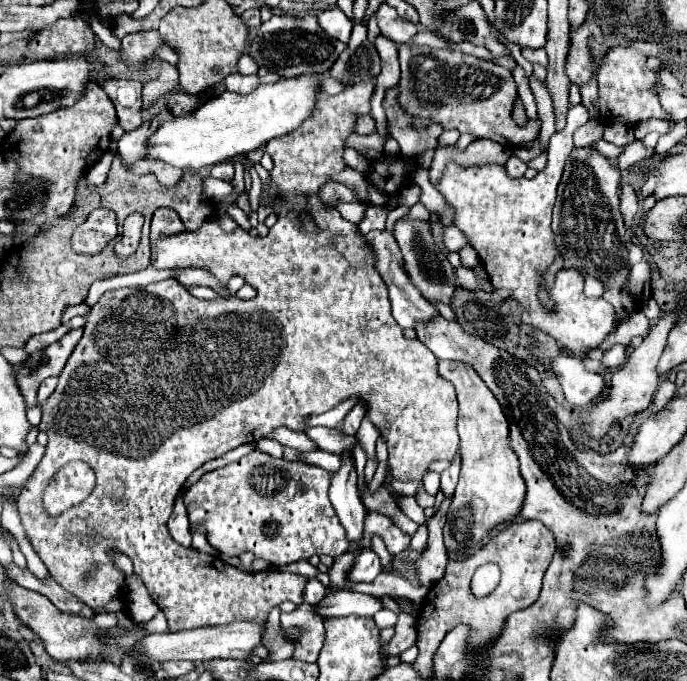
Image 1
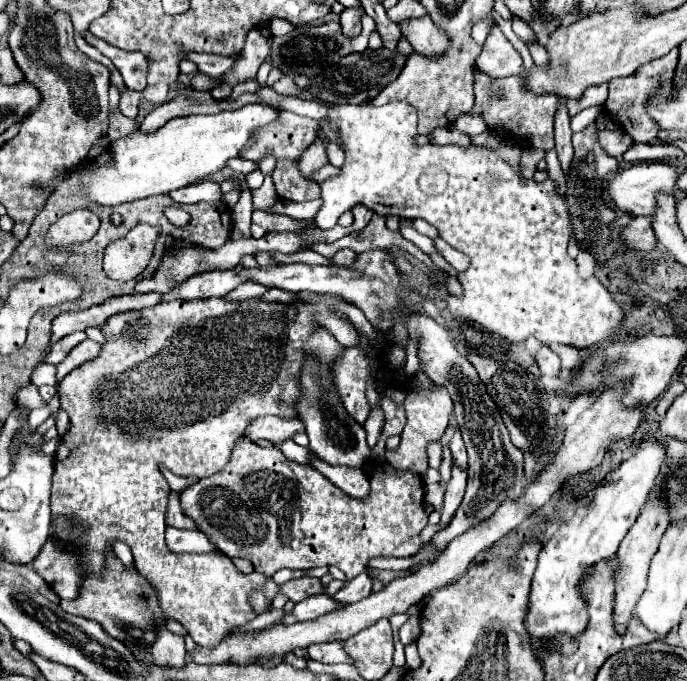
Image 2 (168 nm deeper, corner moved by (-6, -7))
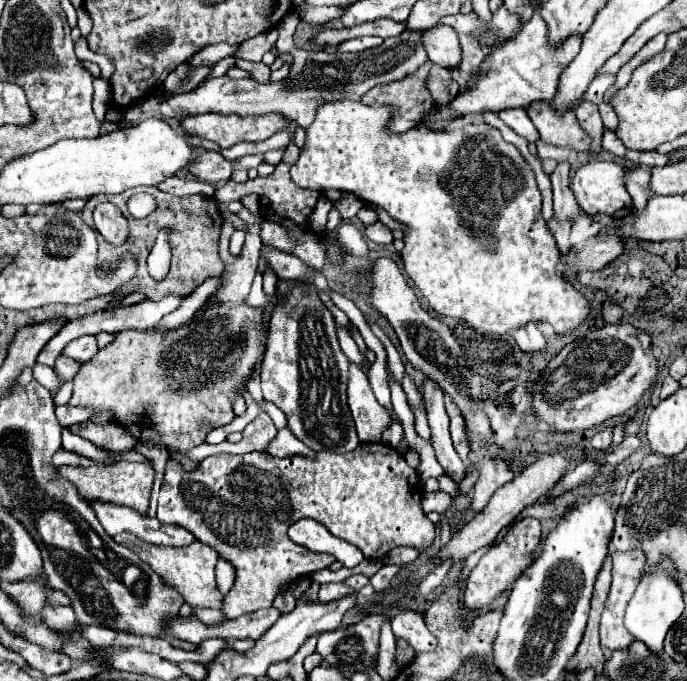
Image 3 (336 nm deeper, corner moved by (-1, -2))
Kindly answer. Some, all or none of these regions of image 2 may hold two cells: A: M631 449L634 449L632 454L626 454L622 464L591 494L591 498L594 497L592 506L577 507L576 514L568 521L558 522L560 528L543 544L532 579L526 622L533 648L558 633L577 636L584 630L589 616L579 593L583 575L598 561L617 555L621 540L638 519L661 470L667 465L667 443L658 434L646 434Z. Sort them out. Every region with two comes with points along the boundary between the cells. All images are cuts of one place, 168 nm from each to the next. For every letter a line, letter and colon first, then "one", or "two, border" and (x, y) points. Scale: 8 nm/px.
A: one

